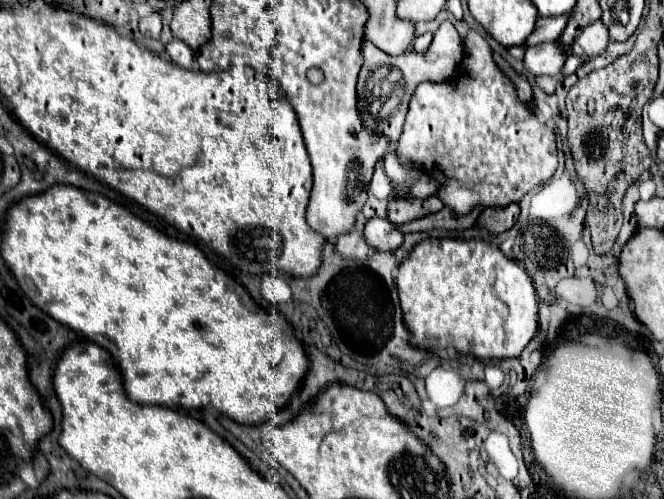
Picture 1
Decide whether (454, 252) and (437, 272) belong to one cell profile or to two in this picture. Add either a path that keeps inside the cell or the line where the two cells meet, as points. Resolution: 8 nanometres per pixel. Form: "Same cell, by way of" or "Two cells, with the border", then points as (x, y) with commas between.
Same cell, by way of (452, 263)

